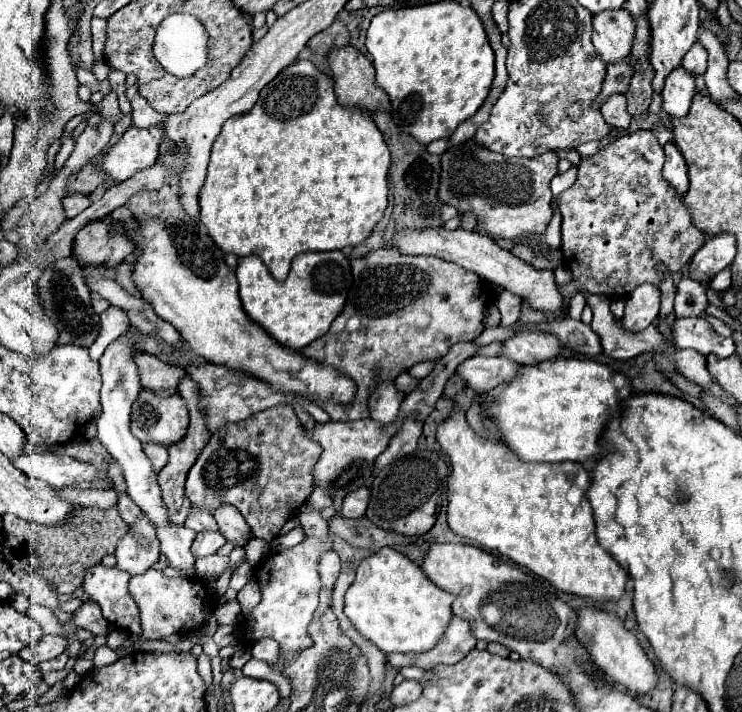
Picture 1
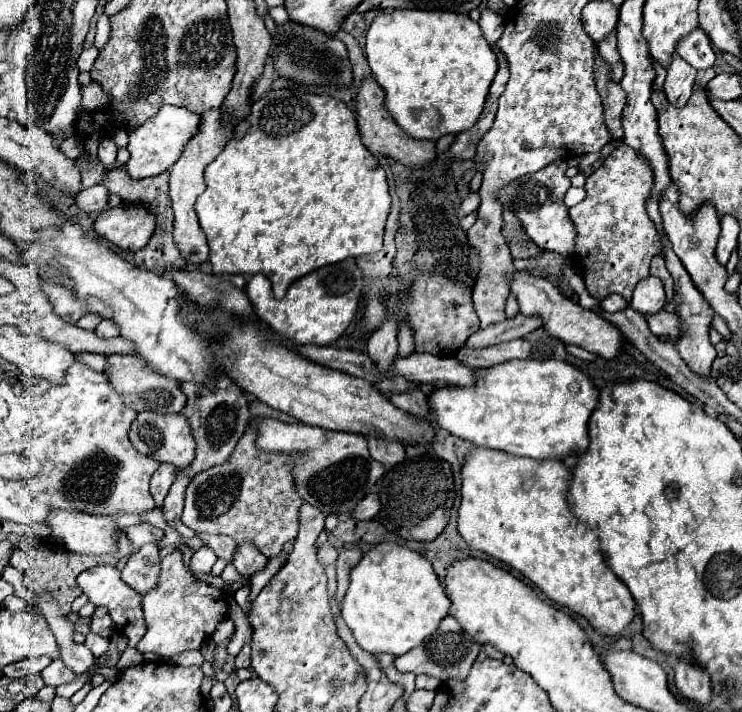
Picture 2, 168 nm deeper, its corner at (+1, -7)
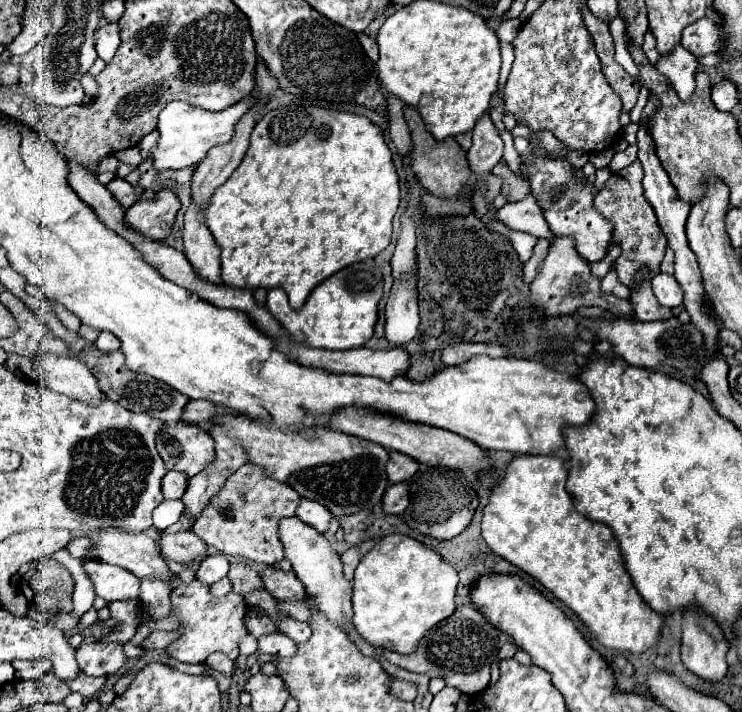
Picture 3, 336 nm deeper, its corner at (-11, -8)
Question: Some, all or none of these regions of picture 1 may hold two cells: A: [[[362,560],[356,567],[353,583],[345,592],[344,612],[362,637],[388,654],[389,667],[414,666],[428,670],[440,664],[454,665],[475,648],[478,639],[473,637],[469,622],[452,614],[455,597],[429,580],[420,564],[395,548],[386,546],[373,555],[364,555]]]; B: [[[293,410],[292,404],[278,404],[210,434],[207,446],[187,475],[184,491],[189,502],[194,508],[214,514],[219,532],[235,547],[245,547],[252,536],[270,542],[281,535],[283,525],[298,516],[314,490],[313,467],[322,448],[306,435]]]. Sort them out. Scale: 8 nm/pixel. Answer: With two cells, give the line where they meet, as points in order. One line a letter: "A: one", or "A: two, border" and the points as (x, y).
A: two, border (452, 614), (446, 627), (432, 647), (421, 652), (396, 651), (388, 654)
B: two, border (214, 513), (222, 504), (231, 504), (249, 526), (252, 535)

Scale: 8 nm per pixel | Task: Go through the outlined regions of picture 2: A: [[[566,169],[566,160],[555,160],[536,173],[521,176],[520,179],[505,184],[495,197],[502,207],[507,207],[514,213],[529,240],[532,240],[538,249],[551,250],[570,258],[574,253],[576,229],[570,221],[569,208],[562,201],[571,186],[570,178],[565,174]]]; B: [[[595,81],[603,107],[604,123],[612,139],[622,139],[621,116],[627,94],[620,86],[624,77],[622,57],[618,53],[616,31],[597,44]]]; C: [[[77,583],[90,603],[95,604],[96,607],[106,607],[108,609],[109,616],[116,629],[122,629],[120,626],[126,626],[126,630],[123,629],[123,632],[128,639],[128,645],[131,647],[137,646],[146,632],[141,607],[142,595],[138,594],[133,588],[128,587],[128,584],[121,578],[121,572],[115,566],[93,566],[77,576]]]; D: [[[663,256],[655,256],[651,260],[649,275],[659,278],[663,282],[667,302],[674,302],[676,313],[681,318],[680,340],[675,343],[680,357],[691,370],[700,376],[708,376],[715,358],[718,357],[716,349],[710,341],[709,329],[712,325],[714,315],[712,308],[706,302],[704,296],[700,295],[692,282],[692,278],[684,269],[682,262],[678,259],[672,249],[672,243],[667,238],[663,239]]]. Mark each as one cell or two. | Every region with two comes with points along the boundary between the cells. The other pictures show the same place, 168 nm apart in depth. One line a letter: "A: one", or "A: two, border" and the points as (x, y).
A: one
B: two, border (597, 55), (602, 58), (608, 67), (610, 79), (618, 83)
C: one
D: two, border (663, 256), (665, 267), (673, 281), (673, 300)

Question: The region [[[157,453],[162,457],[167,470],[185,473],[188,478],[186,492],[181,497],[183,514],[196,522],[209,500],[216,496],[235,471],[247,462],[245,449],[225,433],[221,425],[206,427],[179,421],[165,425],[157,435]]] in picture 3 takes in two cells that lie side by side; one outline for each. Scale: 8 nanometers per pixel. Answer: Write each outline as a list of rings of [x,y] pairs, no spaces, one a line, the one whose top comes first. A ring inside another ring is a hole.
[[[179,421],[165,425],[157,435],[157,453],[167,470],[195,477],[216,459],[215,441],[206,427]]]
[[[210,426],[208,432],[215,441],[216,459],[198,475],[188,478],[186,492],[181,497],[183,514],[192,522],[196,522],[209,500],[224,487],[228,477],[247,462],[245,449],[225,433],[223,426]]]

